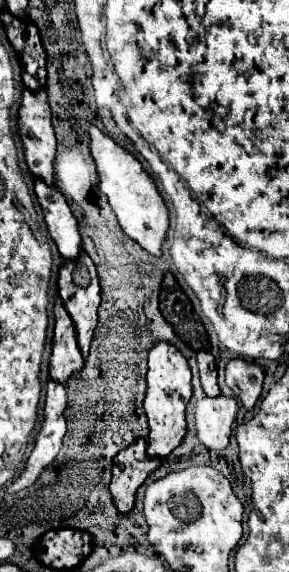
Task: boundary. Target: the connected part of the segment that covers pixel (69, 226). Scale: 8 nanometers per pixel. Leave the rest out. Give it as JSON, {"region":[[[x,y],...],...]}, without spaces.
{"region":[[[35,179],[35,195],[43,209],[49,235],[53,237],[61,257],[77,259],[81,251],[81,235],[77,229],[77,219],[73,217],[65,197],[53,185]]]}

